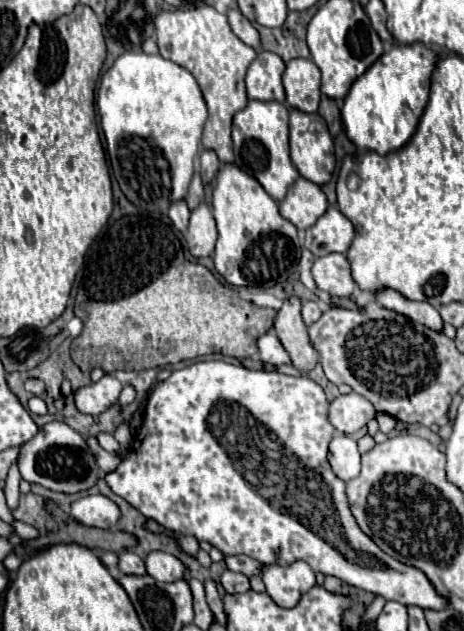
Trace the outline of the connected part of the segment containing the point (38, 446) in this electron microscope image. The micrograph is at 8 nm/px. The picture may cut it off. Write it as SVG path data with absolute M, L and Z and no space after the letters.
M50 422L44 428L40 428L38 434L22 446L18 454L18 462L24 480L66 494L88 490L102 476L98 466L92 462L92 454L88 450L84 436L80 436L64 422Z

